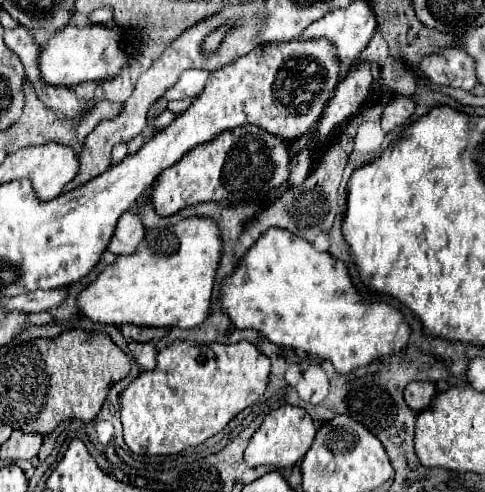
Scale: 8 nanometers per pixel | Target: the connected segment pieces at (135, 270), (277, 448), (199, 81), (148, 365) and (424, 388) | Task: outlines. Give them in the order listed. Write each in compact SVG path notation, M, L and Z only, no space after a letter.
M184 218L174 226L148 230L134 254L118 260L76 298L78 312L104 326L150 326L150 328L194 328L208 316L214 274L220 260L220 232L210 218Z
M282 406L274 412L270 412L266 416L266 420L262 422L262 426L256 430L256 434L252 436L246 452L244 452L244 462L250 468L256 466L274 466L278 470L282 468L290 468L296 462L300 462L304 458L304 454L308 452L308 448L312 446L316 436L316 426L314 420L310 418L310 414L304 408L296 408L296 406Z
M184 70L178 82L164 94L166 100L184 100L184 98L196 98L200 90L204 90L204 84L212 76L210 70Z
M128 342L128 350L142 370L152 370L156 366L156 346L152 342Z
M410 382L404 390L404 400L414 412L424 412L434 396L436 386L432 382Z

